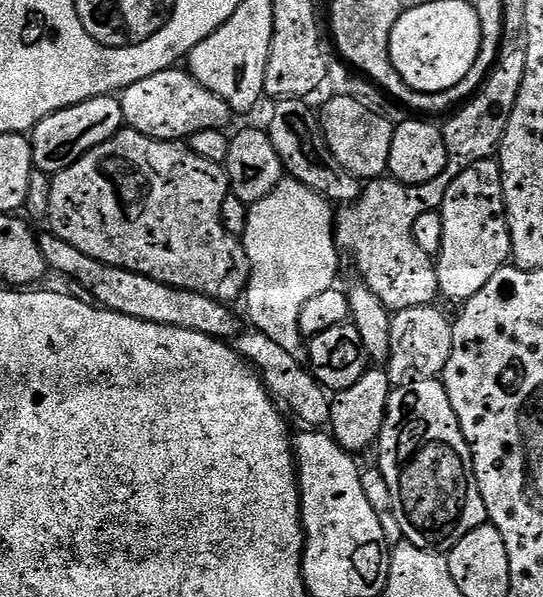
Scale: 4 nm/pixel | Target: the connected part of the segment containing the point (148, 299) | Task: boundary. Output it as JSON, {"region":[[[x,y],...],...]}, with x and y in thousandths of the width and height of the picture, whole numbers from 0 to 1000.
{"region":[[[76,390],[72,402],[90,454],[105,452],[107,457],[134,466],[151,484],[164,486],[169,491],[168,504],[179,514],[206,519],[225,529],[239,529],[247,536],[298,543],[313,549],[343,549],[343,556],[372,556],[379,563],[407,570],[433,570],[446,554],[442,533],[427,521],[425,511],[394,503],[372,489],[320,482],[276,462],[262,462],[232,449],[188,442],[188,436],[173,436],[173,429],[158,429],[158,422],[144,422],[136,409],[122,409],[122,402],[114,402],[99,390]]]}

